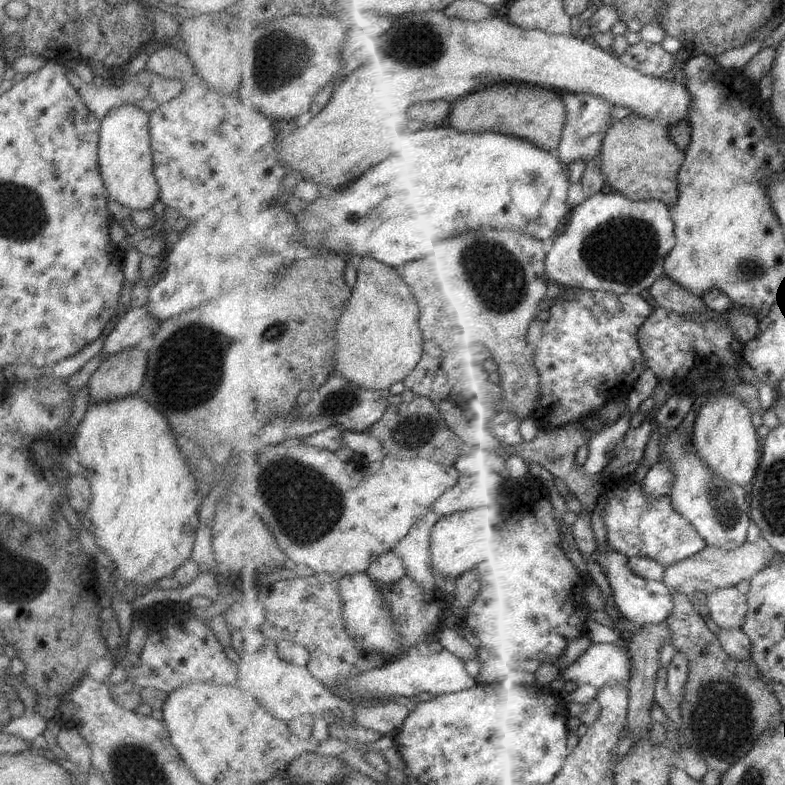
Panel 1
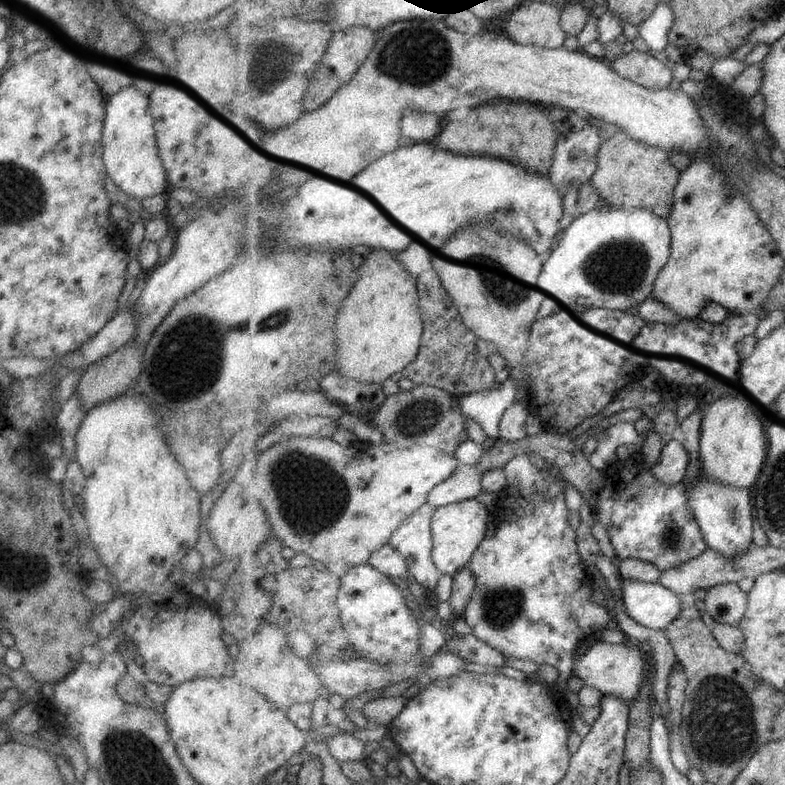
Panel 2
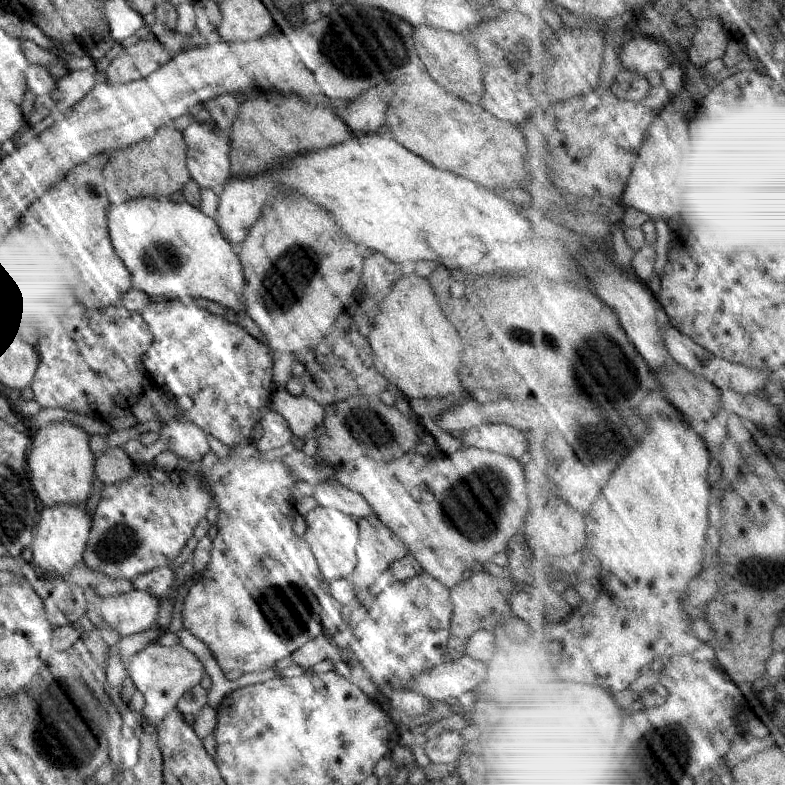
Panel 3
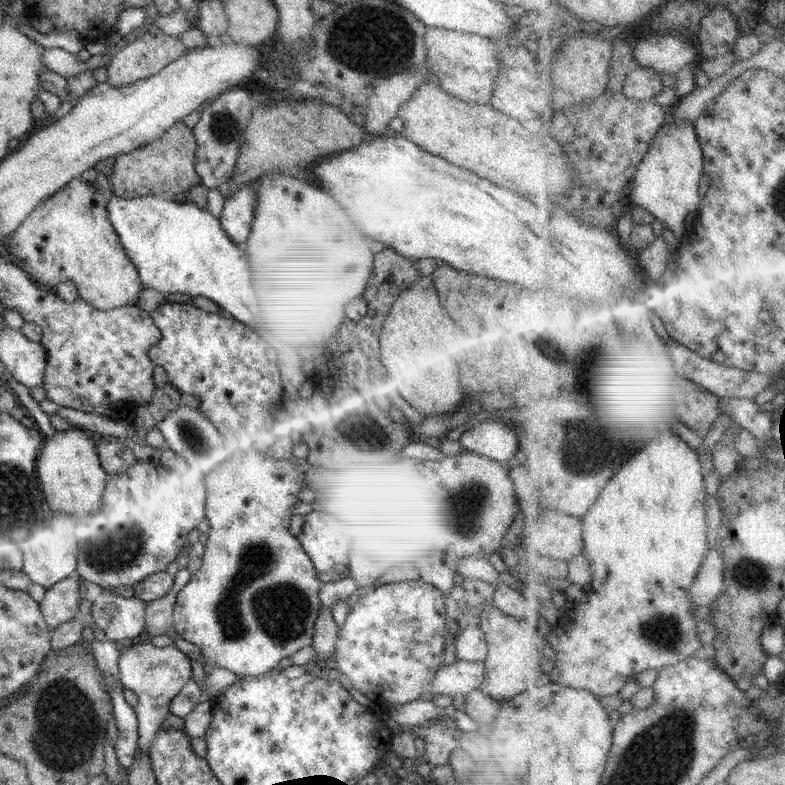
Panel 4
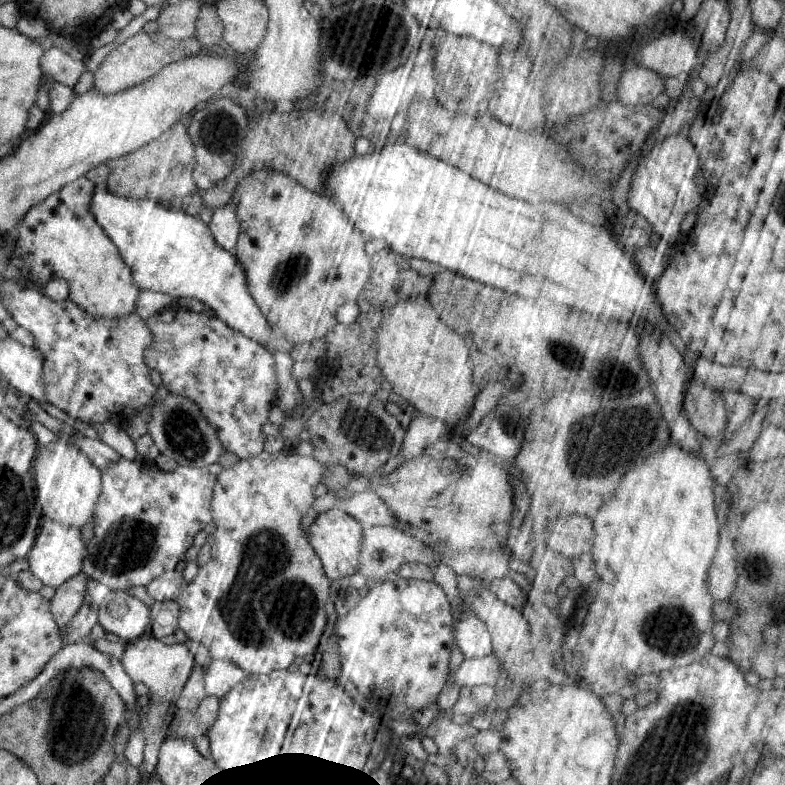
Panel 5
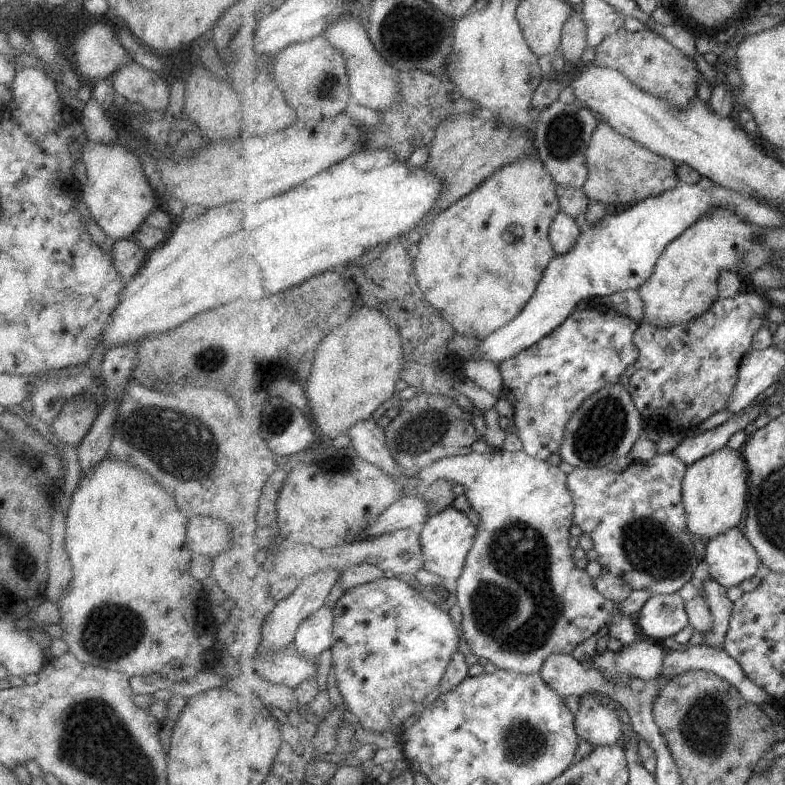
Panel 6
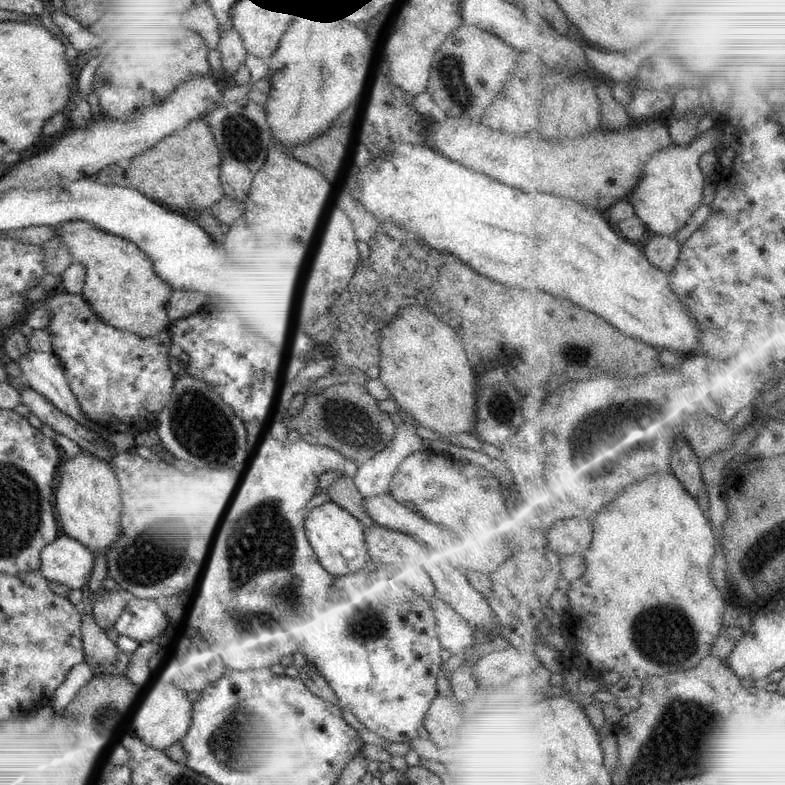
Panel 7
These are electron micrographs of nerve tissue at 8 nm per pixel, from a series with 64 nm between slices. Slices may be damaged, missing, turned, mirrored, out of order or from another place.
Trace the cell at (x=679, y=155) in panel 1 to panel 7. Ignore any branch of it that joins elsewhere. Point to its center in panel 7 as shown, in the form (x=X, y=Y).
(x=180, y=173)

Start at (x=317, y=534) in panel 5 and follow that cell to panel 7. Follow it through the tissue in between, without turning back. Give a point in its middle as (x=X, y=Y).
(x=337, y=539)

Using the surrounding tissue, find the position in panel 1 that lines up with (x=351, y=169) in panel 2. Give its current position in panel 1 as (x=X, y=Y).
(x=358, y=163)

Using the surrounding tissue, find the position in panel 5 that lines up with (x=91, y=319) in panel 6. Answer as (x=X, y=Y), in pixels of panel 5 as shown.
(x=693, y=319)

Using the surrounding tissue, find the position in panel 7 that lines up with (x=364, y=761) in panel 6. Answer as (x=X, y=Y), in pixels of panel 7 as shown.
(x=409, y=763)

